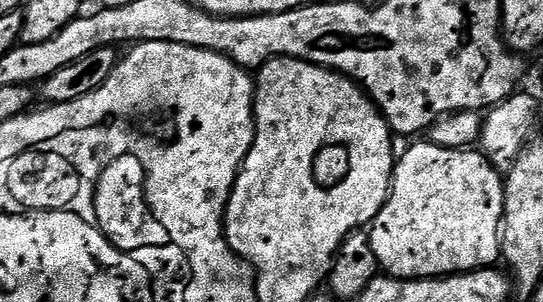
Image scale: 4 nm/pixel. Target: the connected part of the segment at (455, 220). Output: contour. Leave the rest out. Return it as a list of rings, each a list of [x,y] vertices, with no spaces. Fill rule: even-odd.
[[[422,142],[413,148],[408,148],[397,159],[396,171],[392,174],[392,190],[388,194],[388,201],[371,222],[368,237],[374,246],[374,254],[378,258],[380,268],[387,275],[395,276],[397,280],[430,280],[455,276],[461,272],[474,272],[478,268],[495,265],[501,259],[500,230],[504,222],[504,182],[501,173],[486,159],[483,151],[468,148],[443,148],[441,145]]]

